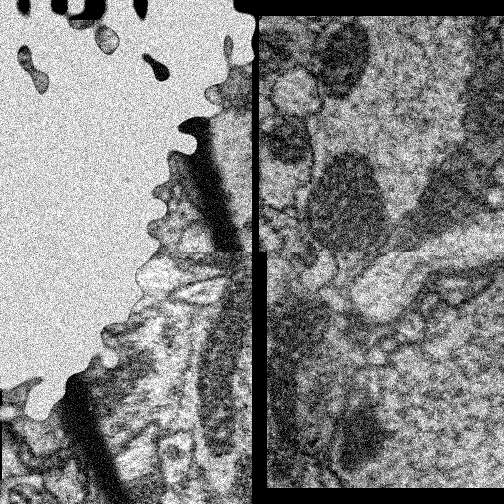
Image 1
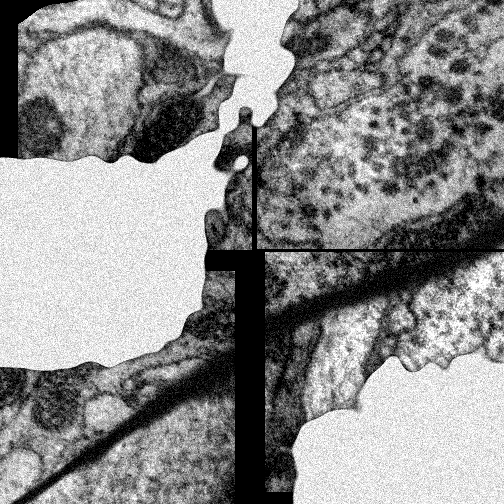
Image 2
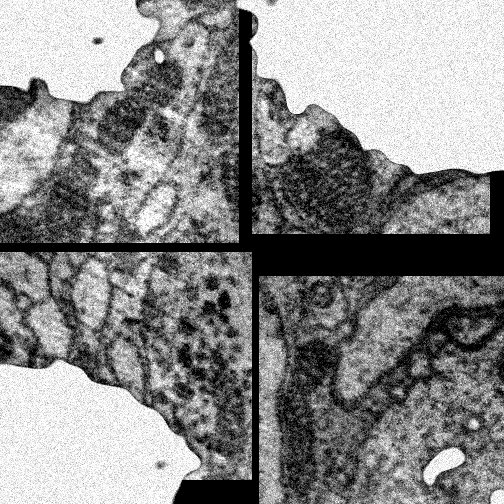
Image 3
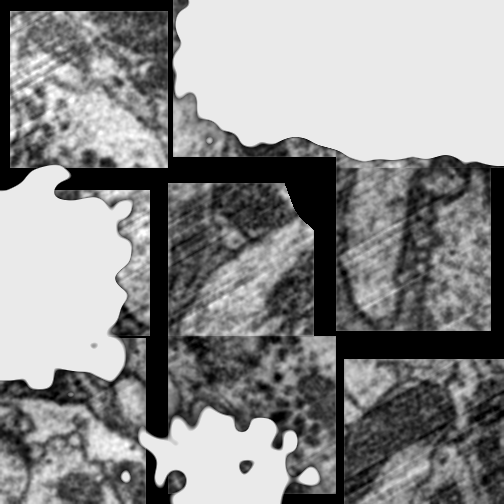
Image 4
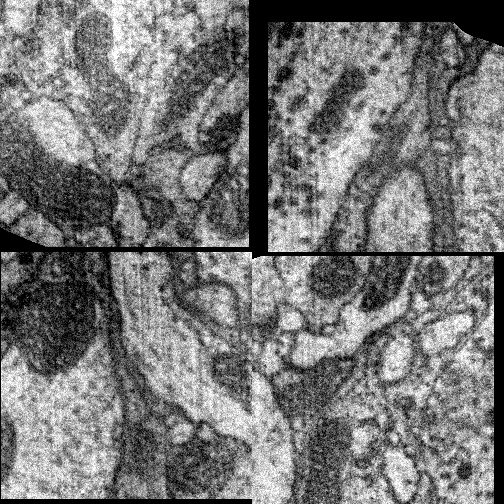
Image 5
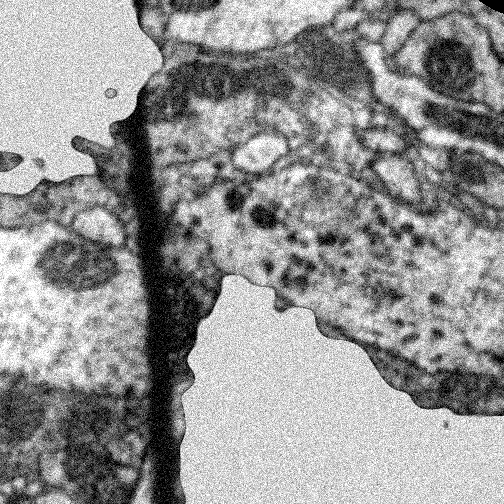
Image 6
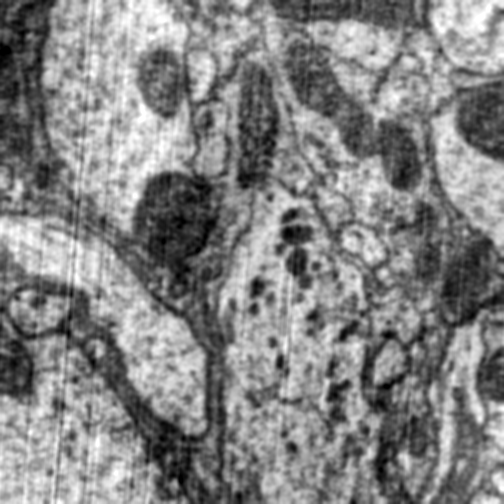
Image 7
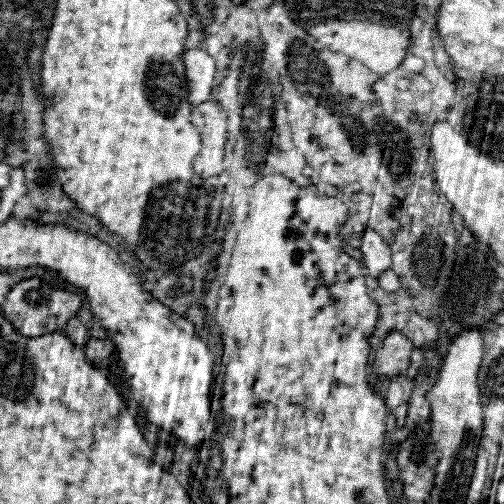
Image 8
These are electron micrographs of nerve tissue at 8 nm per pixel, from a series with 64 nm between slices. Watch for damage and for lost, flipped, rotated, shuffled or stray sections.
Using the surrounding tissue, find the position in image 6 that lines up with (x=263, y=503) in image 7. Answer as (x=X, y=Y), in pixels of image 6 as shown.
(x=471, y=342)

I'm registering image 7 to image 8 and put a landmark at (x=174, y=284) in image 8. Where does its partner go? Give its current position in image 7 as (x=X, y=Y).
(x=174, y=284)

